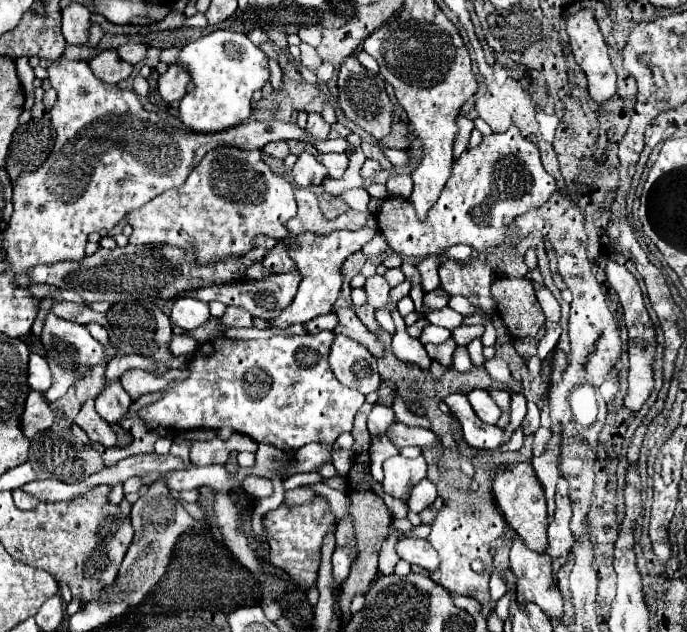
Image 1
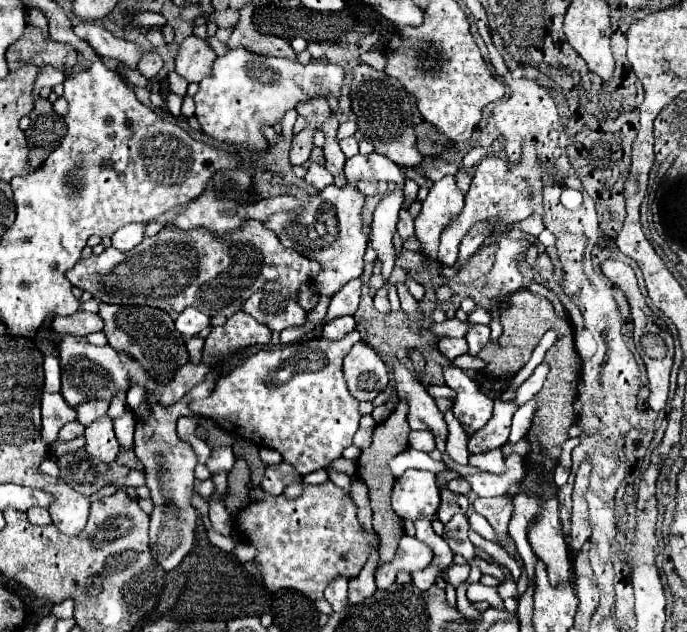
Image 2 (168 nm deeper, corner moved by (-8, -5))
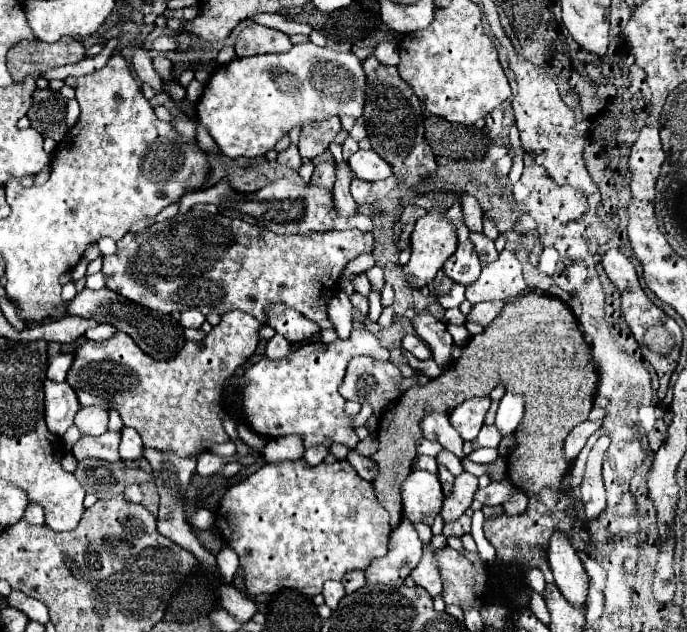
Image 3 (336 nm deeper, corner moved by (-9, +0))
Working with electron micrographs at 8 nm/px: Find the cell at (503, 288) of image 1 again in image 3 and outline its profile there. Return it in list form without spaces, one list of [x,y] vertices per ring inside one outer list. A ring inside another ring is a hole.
[[[528,293],[516,303],[506,303],[504,311],[486,327],[484,333],[474,335],[464,347],[460,359],[452,361],[448,369],[442,371],[440,377],[428,381],[426,385],[412,385],[400,401],[394,405],[392,411],[386,411],[380,417],[378,425],[378,451],[370,455],[370,459],[378,465],[380,473],[372,481],[378,493],[378,501],[382,507],[390,513],[390,525],[392,529],[398,527],[402,519],[402,483],[412,473],[412,465],[416,461],[416,443],[424,437],[420,429],[422,417],[430,413],[452,413],[462,401],[472,397],[488,397],[490,391],[498,385],[504,385],[508,393],[520,393],[524,395],[524,421],[520,421],[518,429],[514,431],[516,447],[508,453],[506,465],[508,465],[508,477],[514,487],[520,491],[534,491],[538,493],[544,487],[560,489],[560,483],[570,469],[570,463],[564,457],[564,439],[566,435],[582,421],[588,419],[588,413],[594,403],[596,385],[598,385],[598,371],[592,367],[592,351],[590,345],[584,341],[584,335],[580,331],[578,319],[574,317],[572,309],[566,307],[558,297],[552,295],[538,295]]]

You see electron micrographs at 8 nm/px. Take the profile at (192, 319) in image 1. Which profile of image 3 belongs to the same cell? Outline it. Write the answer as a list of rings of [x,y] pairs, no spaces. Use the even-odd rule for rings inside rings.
[[[188,309],[188,311],[184,311],[184,313],[182,313],[182,319],[180,319],[182,327],[192,327],[192,329],[198,329],[204,321],[206,321],[206,317],[204,317],[198,309]]]

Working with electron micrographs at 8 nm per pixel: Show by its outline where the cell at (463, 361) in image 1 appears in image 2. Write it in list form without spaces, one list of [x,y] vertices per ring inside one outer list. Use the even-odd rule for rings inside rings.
[[[471,324],[469,332],[467,332],[467,336],[465,336],[465,338],[467,338],[467,344],[469,344],[469,354],[471,354],[471,356],[477,356],[477,354],[479,354],[479,350],[487,344],[489,334],[491,334],[489,326]]]

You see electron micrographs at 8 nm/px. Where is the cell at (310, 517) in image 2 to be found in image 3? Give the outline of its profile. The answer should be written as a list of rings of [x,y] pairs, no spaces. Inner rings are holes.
[[[302,461],[264,465],[226,491],[214,517],[216,529],[240,559],[248,595],[276,593],[288,587],[314,597],[322,591],[324,581],[338,581],[344,573],[354,569],[364,571],[372,559],[386,555],[388,537],[392,531],[390,515],[378,503],[372,483],[364,481],[348,461],[320,463],[316,467],[306,467]]]

